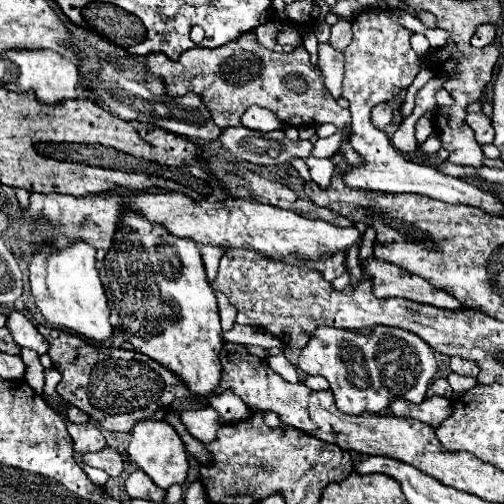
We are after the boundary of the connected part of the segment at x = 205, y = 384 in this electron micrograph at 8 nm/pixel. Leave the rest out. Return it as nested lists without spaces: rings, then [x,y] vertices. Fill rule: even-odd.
[[[126,213],[120,221],[120,229],[116,231],[114,245],[102,263],[100,279],[106,289],[108,303],[112,307],[110,323],[114,325],[114,329],[126,335],[136,353],[158,361],[162,367],[170,369],[178,379],[186,381],[192,399],[206,399],[218,387],[220,381],[222,329],[216,307],[216,295],[212,285],[208,285],[206,281],[206,271],[198,245],[190,239],[172,237],[162,225],[152,225],[136,213]]]

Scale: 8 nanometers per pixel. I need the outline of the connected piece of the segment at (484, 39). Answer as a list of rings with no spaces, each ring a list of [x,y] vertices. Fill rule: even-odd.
[[[480,25],[478,31],[474,33],[474,37],[470,39],[470,45],[482,48],[486,45],[494,43],[494,35],[496,35],[496,27],[494,25]]]

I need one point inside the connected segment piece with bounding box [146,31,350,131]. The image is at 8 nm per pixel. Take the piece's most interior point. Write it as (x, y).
(231, 78)

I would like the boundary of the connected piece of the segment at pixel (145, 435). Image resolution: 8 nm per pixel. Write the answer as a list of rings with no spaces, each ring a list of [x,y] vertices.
[[[138,421],[134,425],[134,429],[130,431],[128,455],[162,489],[168,489],[174,483],[182,485],[186,481],[188,459],[186,459],[184,443],[178,437],[178,433],[174,431],[174,427],[170,423],[166,423],[166,421]]]

